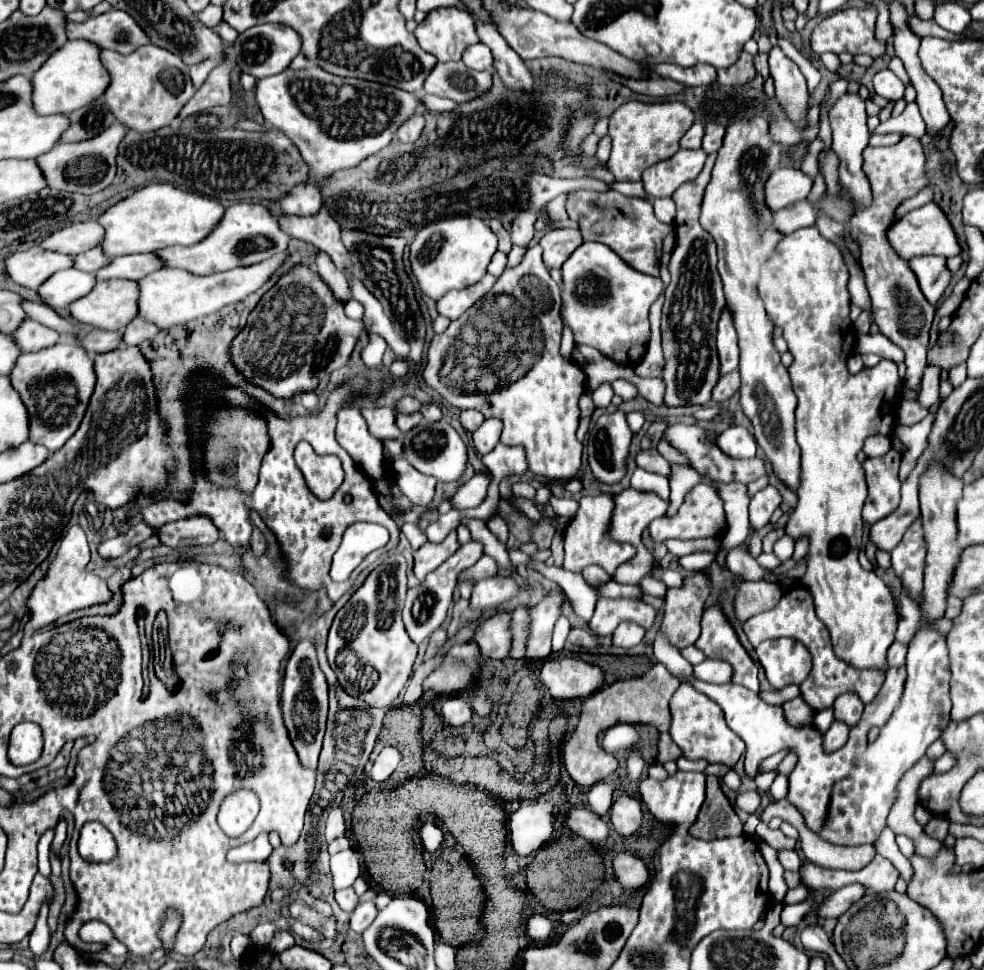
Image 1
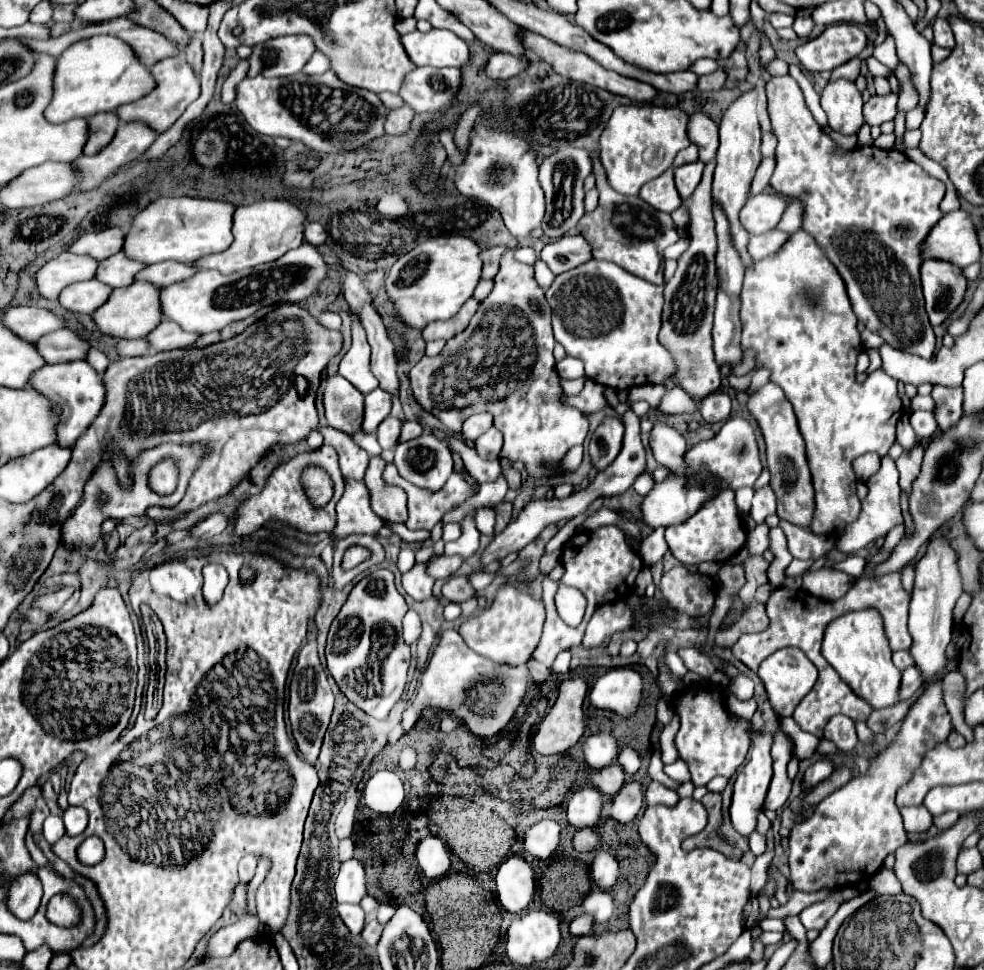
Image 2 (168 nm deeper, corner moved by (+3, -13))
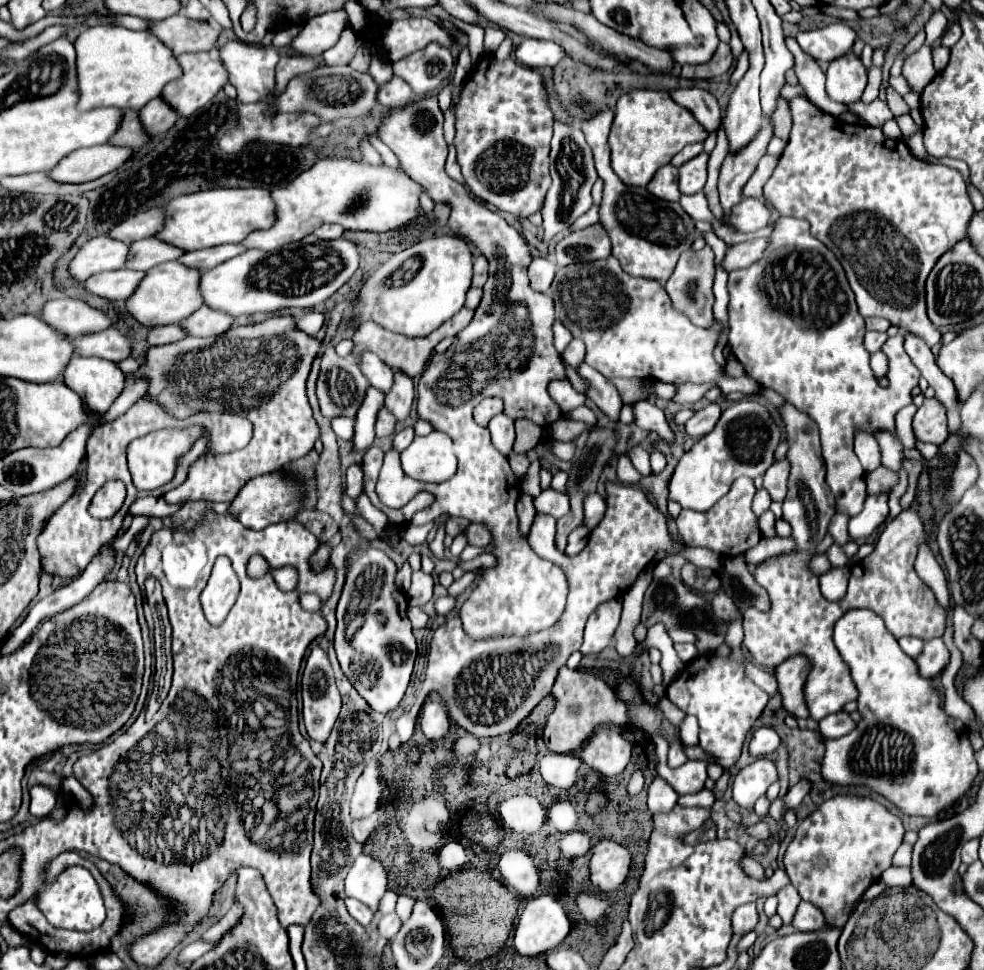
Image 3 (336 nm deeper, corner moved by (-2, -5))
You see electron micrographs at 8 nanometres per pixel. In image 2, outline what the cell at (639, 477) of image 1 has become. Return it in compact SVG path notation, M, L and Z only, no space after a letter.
M641 473L637 479L635 479L635 483L633 483L633 489L639 493L639 495L647 495L651 489L653 489L653 485L655 485L655 481L651 479L651 475L649 473Z

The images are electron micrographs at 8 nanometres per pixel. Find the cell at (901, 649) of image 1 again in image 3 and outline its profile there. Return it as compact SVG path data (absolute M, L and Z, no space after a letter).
M902 637L900 641L900 647L902 647L902 651L906 653L906 655L910 655L912 659L922 651L922 647L924 647L924 641L922 639L916 639L916 637Z

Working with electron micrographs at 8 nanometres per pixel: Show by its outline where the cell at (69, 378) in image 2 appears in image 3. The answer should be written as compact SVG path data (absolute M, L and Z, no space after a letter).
M78 357L70 359L60 379L72 391L82 391L84 409L92 413L104 413L124 389L124 375L116 363L102 357Z

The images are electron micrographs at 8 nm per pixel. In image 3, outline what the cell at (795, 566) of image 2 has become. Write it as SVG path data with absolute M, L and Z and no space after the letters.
M836 543L830 545L830 549L826 551L826 557L828 557L830 563L834 563L836 567L844 567L844 565L848 565L848 557L842 553L842 549L840 549Z

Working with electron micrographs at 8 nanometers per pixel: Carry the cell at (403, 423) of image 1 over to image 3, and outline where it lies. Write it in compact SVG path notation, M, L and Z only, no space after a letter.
M380 409L378 421L376 421L376 437L388 437L388 435L394 435L394 427L396 427L394 415L390 415L388 409Z

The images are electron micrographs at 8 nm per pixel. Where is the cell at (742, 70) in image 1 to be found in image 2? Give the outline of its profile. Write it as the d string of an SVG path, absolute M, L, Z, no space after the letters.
M717 69L717 71L709 73L709 75L699 77L697 79L697 87L699 87L699 91L715 91L715 89L721 89L723 87L725 79L727 79L725 71L723 69Z

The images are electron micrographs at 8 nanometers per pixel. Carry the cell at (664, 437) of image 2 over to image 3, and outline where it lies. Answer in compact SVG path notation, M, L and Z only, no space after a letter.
M640 401L634 405L634 423L646 431L654 431L658 435L658 439L666 445L674 443L674 433L670 429L670 425L666 423L664 413L650 401Z

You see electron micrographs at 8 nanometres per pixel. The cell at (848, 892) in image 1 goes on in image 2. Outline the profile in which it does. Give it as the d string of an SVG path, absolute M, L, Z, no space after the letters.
M852 887L839 890L833 895L829 895L827 899L817 901L817 903L805 907L799 913L799 919L805 925L805 929L819 929L821 931L825 927L825 923L831 919L831 915L835 915L835 911L839 909L839 905L846 900L854 898L858 894L859 891Z

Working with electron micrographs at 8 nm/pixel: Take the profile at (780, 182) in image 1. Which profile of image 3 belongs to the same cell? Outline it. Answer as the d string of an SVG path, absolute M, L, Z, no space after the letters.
M748 197L748 199L742 199L734 207L734 211L730 215L730 221L736 227L736 231L752 233L752 231L758 231L758 229L766 227L770 223L770 215L772 215L772 211L762 199Z

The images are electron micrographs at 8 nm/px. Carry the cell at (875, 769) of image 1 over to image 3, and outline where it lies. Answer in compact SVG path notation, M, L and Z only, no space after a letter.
M842 793L824 801L804 821L800 821L792 843L784 855L784 869L798 889L802 901L820 907L832 925L846 923L846 909L880 879L892 863L892 855L902 845L904 825L898 815L872 797Z

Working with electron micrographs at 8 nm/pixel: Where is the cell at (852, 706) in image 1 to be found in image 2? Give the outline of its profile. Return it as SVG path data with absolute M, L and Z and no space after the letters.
M835 715L825 727L825 739L833 741L839 751L853 751L857 745L855 723L845 715Z

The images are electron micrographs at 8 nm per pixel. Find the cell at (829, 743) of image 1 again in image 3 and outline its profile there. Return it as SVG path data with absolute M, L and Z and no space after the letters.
M800 779L800 783L796 783L786 795L784 795L784 801L786 801L786 807L792 809L792 807L798 807L802 803L802 799L810 793L810 779Z

